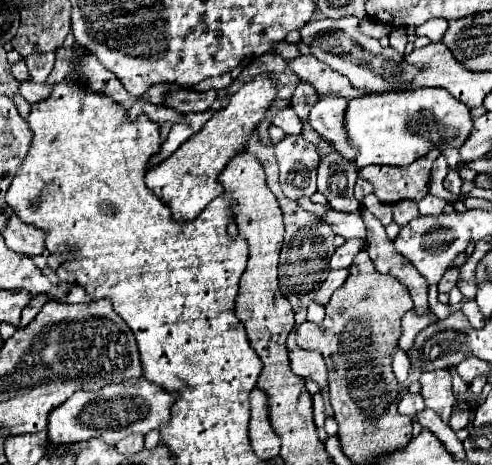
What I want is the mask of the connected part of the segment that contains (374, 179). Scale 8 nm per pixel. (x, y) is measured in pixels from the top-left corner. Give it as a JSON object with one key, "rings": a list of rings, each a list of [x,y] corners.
{"rings":[[[432,150],[402,170],[396,166],[366,166],[360,168],[360,178],[374,186],[376,198],[384,204],[396,204],[400,200],[418,202],[428,194],[430,170],[438,156],[440,154]]]}

